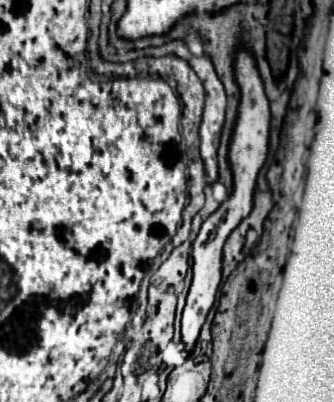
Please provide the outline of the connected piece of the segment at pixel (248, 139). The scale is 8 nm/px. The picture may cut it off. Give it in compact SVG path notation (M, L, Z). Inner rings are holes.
M241 49L235 57L235 79L241 87L241 103L239 103L237 123L235 123L233 139L231 139L231 147L229 147L229 161L231 161L235 185L233 185L233 193L229 195L229 199L225 203L221 203L219 209L213 215L209 215L209 219L205 219L205 223L203 223L203 227L195 239L195 245L193 245L193 283L191 283L187 303L183 309L183 317L181 317L181 343L183 343L183 349L187 353L191 353L195 349L201 325L205 323L205 317L207 317L209 309L213 307L215 293L217 293L217 287L221 283L221 251L223 251L223 245L225 245L229 233L239 225L239 221L249 215L251 205L253 205L255 179L257 179L259 169L265 163L265 157L267 157L269 121L271 121L269 101L265 97L263 83L261 83L261 77L257 73L255 59L247 49Z

